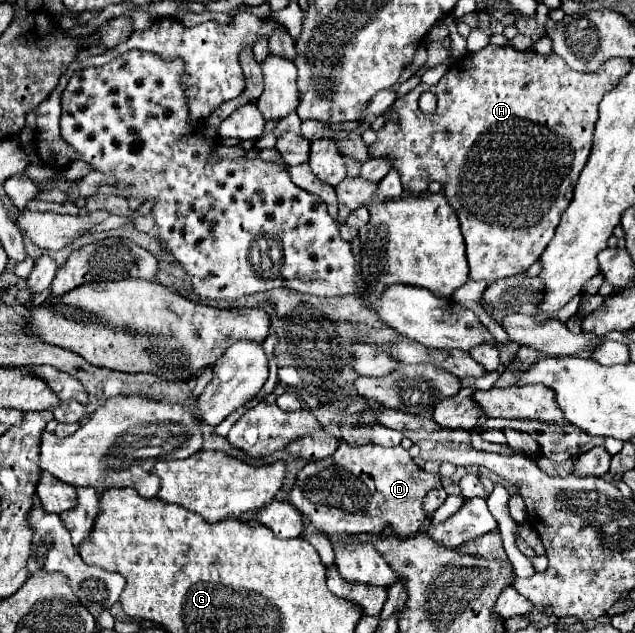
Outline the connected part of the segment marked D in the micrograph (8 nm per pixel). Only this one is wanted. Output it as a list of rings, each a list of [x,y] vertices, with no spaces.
[[[340,442],[338,450],[330,458],[310,462],[300,470],[288,502],[296,506],[322,534],[366,532],[406,538],[424,530],[426,516],[422,512],[422,500],[438,486],[442,486],[442,476],[428,474],[402,446],[350,446]]]

